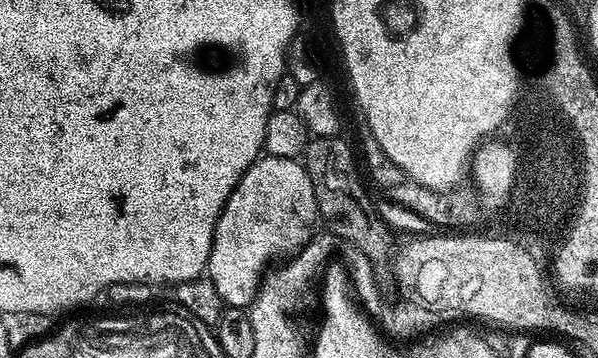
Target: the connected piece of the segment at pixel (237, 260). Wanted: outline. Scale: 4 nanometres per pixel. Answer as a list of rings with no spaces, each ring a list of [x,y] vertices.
[[[263,155],[254,161],[229,195],[217,219],[205,270],[224,306],[232,309],[251,306],[259,282],[273,263],[270,261],[277,257],[290,259],[296,256],[316,236],[315,221],[319,220],[313,179],[302,160]]]

